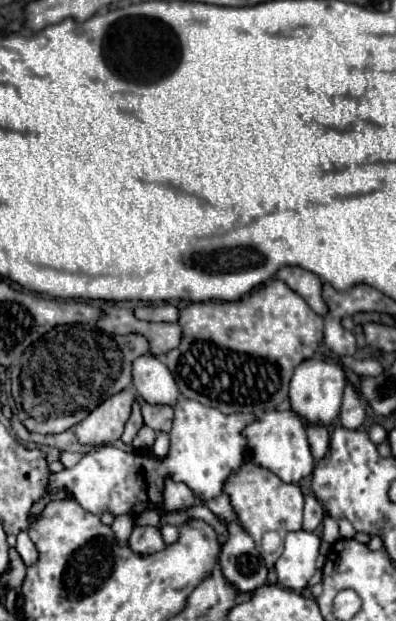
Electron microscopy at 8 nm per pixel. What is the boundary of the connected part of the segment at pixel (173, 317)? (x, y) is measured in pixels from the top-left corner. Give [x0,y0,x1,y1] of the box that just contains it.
[135,304,179,322]

